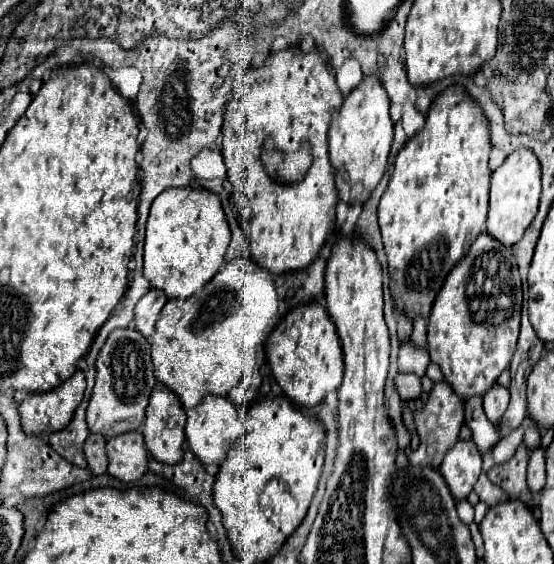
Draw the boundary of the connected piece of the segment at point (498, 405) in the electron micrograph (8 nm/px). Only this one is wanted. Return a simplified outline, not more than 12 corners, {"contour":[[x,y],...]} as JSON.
{"contour":[[495,385],[485,395],[485,415],[499,423],[509,391]]}

